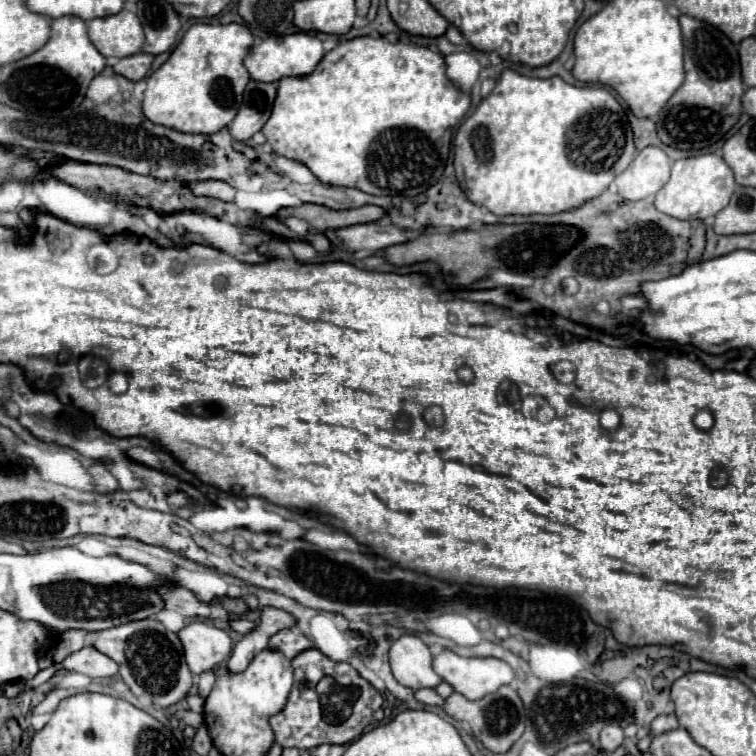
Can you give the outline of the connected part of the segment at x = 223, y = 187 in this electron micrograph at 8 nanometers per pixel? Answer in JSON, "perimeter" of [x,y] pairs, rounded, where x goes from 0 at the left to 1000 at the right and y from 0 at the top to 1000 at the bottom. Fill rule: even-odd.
{"perimeter":[[[276,241],[276,243],[271,243],[271,249],[274,249],[271,257],[274,259],[287,262],[287,265],[295,265],[295,267],[308,267],[311,265],[311,251],[303,243],[298,243],[298,241],[287,241],[287,246],[284,246],[284,241]]]}

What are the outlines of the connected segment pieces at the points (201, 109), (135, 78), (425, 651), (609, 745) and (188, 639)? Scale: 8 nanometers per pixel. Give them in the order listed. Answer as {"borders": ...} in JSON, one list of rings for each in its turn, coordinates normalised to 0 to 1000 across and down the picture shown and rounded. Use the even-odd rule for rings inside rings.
{"borders":[[[[255,32],[237,61],[226,69],[224,79],[194,103],[194,119],[189,132],[189,151],[202,164],[216,164],[245,177],[284,177],[298,169],[313,151],[321,130],[321,119],[329,108],[329,95],[321,87],[321,77],[335,61],[335,45],[319,32]]],[[[179,71],[179,74],[160,77],[149,87],[149,93],[152,93],[152,98],[165,101],[173,108],[184,108],[184,106],[189,106],[194,101],[200,82],[202,82],[202,74],[200,71]]],[[[533,839],[520,849],[515,860],[515,878],[520,897],[544,913],[575,910],[583,902],[570,884],[570,862],[554,841]]],[[[803,958],[798,966],[795,966],[795,987],[803,992],[803,995],[813,995],[813,989],[819,989],[819,984],[827,979],[824,974],[824,963],[816,960],[816,958]]],[[[253,823],[239,836],[245,873],[255,892],[269,892],[292,881],[306,865],[306,841],[274,823]]]]}

